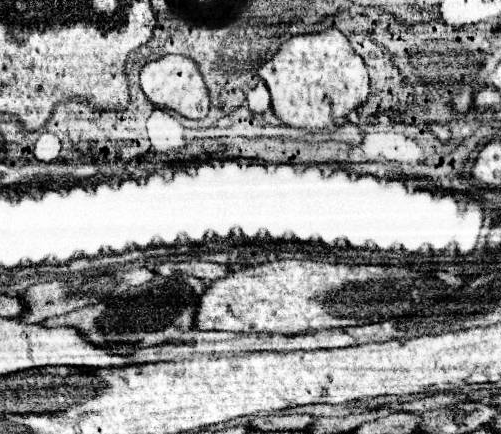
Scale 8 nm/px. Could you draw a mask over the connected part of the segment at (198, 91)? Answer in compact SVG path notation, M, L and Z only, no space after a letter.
M167 55L159 61L149 61L141 69L141 91L145 97L153 103L157 109L169 109L179 113L179 107L185 107L185 113L181 109L179 115L187 119L203 119L209 111L209 91L203 83L203 77L197 69L197 65L183 57L183 55Z

